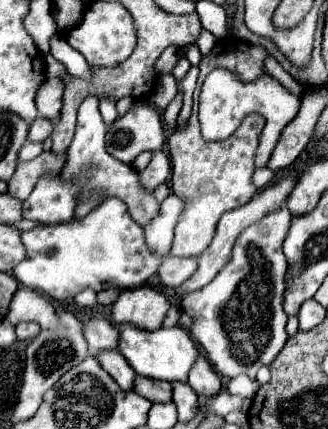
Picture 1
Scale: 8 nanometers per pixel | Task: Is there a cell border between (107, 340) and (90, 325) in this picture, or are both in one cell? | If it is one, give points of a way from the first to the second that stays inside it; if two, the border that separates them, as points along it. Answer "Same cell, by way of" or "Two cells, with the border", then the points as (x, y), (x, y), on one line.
Same cell, by way of (102, 329)

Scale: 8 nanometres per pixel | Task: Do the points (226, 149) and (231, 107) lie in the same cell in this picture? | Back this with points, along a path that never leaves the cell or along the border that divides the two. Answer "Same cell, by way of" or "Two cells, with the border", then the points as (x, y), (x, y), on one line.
Two cells, with the border (204, 138), (208, 141), (226, 140), (230, 138), (230, 135), (233, 135), (233, 132), (249, 114), (258, 114)

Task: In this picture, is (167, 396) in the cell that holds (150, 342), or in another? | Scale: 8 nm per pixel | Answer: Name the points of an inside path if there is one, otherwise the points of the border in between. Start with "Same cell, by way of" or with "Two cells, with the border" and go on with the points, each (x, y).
Two cells, with the border (138, 376), (144, 376), (145, 378), (150, 378), (153, 380), (164, 380), (172, 383)

